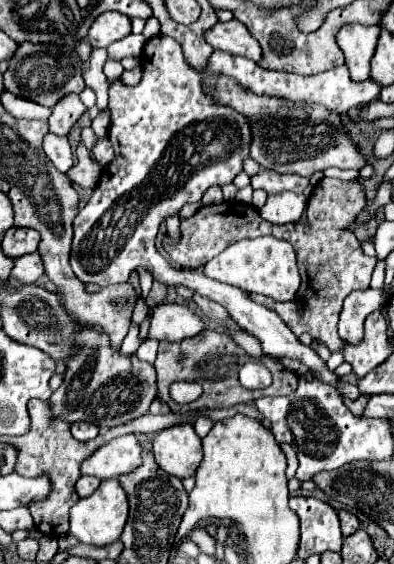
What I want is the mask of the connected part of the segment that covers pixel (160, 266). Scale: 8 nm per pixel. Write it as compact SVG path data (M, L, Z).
M155 36L147 40L143 48L143 78L135 86L123 86L119 80L111 84L109 90L109 110L111 110L111 126L109 126L109 142L115 148L115 162L101 172L101 180L91 196L91 200L85 204L85 208L79 210L75 222L73 222L73 248L71 248L71 268L75 276L83 284L99 284L99 286L115 286L129 280L129 274L145 266L157 282L165 284L183 284L191 288L193 292L199 292L201 296L207 296L215 302L219 302L229 316L237 322L241 330L255 336L261 342L261 348L269 356L277 358L295 358L303 362L309 370L317 372L317 378L335 386L337 376L327 368L327 364L315 354L311 346L305 346L299 342L299 338L283 324L279 316L275 316L273 310L255 304L247 292L241 292L235 286L217 282L207 278L201 270L175 270L157 250L155 250L155 236L159 232L159 224L165 220L167 214L173 214L181 210L185 204L201 202L203 194L211 186L223 186L231 184L233 178L243 170L243 158L249 156L249 142L251 142L251 130L247 118L237 114L231 108L215 106L201 90L203 76L197 74L193 68L187 66L187 62L181 56L179 44L169 36Z

